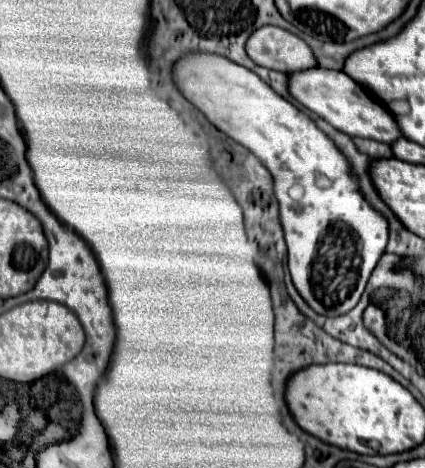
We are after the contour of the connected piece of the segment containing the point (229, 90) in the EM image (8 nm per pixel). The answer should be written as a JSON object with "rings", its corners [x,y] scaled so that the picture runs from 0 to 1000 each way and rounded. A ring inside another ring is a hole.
{"rings":[[[442,113],[442,122],[424,122],[424,130],[414,130],[414,147],[405,147],[405,169],[414,173],[424,199],[461,233],[471,233],[504,271],[527,280],[555,306],[584,314],[635,361],[678,524],[678,575],[692,613],[701,618],[711,639],[762,677],[795,677],[819,669],[847,643],[861,600],[885,571],[894,545],[904,541],[913,515],[913,476],[847,417],[842,391],[828,382],[824,353],[809,331],[739,267],[725,246],[715,246],[687,220],[645,199],[602,156],[579,143],[551,139],[532,122],[518,122],[508,113]],[[692,395],[706,395],[715,408],[701,429],[682,421],[682,400]]]}

